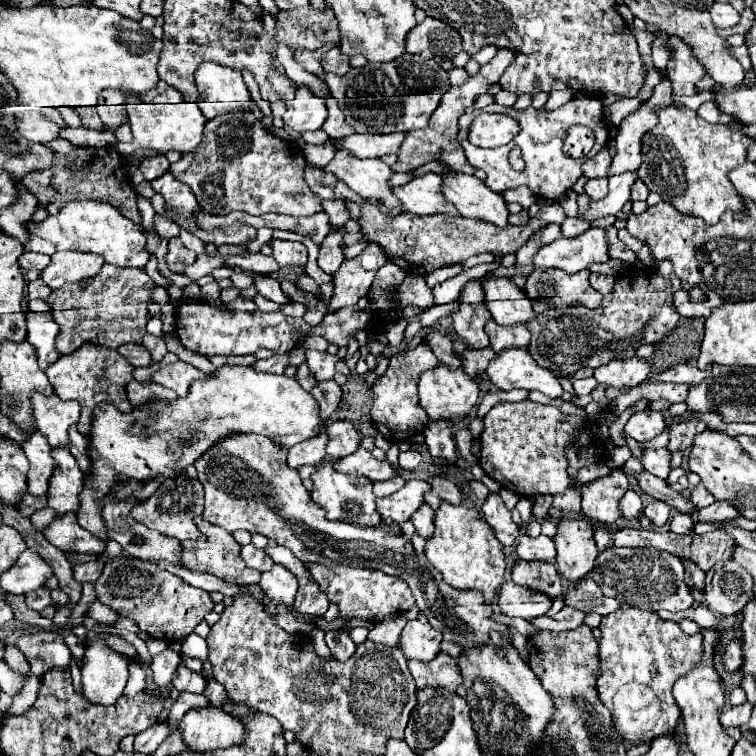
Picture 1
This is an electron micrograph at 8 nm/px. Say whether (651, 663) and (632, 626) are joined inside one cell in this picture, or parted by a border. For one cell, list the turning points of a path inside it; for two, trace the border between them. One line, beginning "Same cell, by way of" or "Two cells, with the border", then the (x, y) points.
Same cell, by way of (645, 656)

